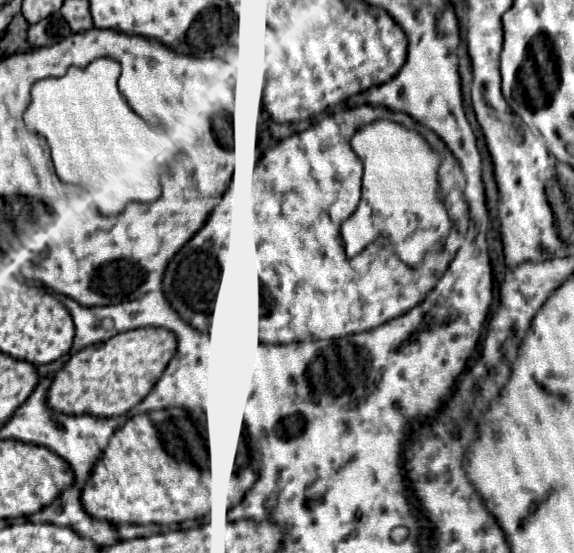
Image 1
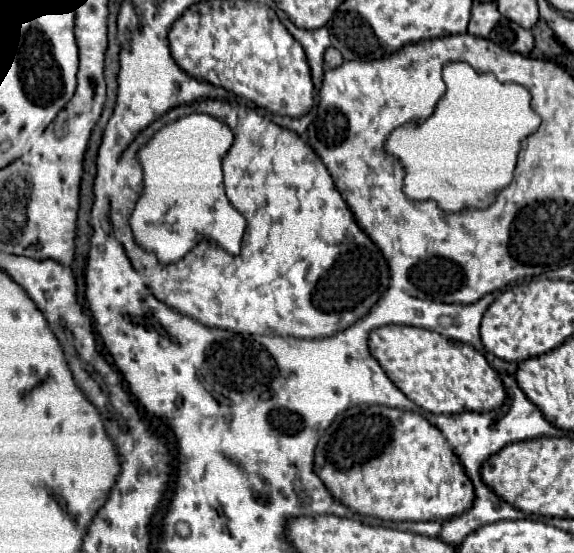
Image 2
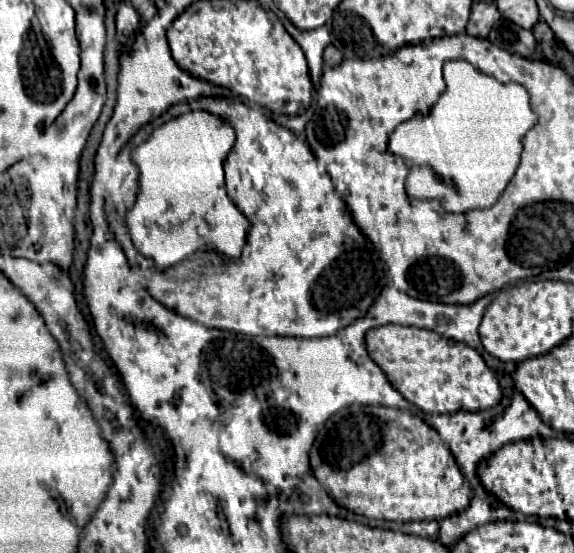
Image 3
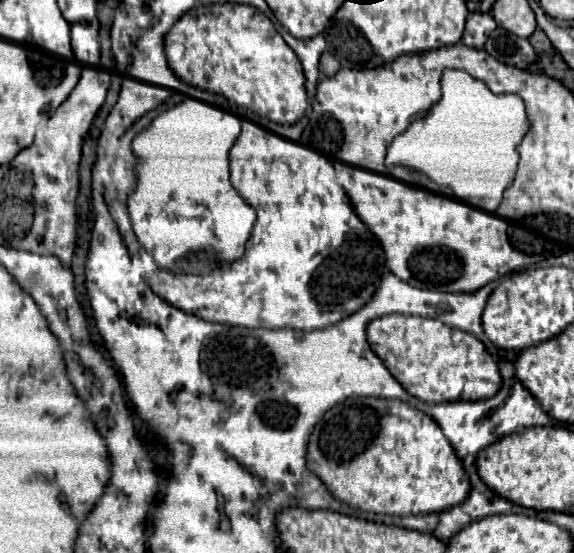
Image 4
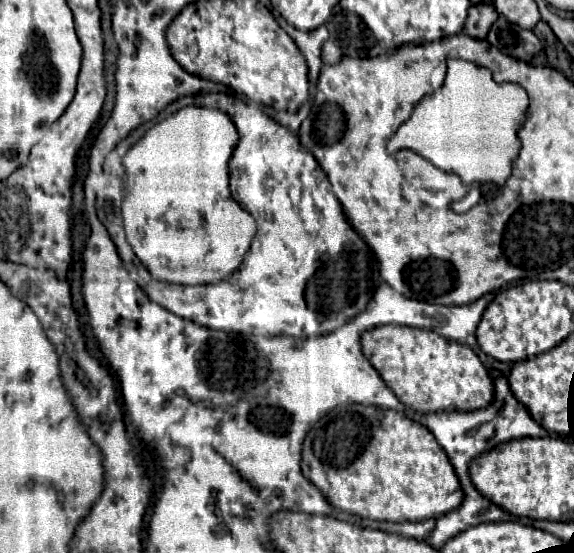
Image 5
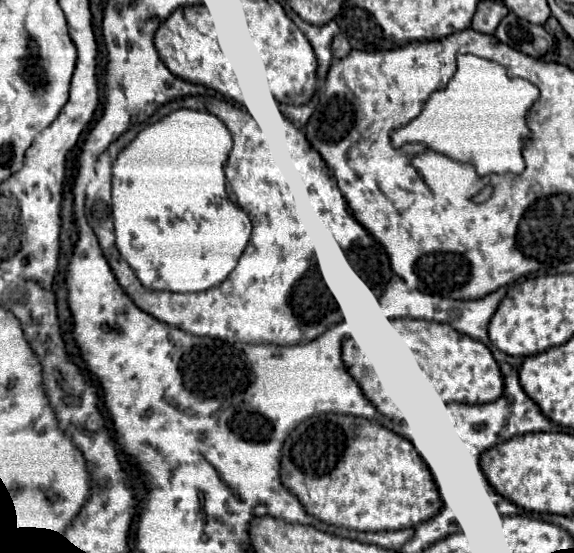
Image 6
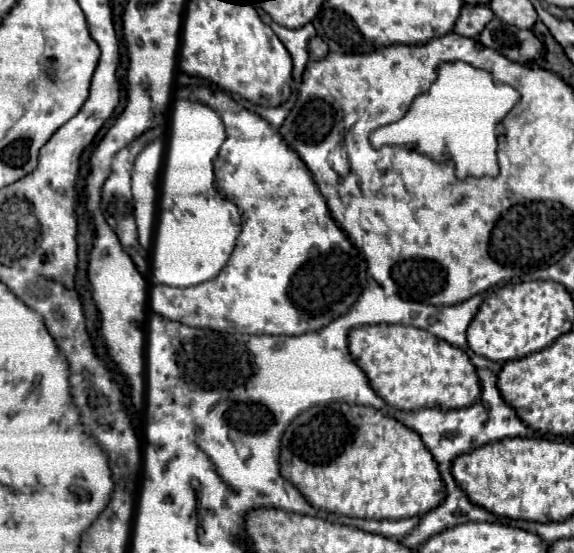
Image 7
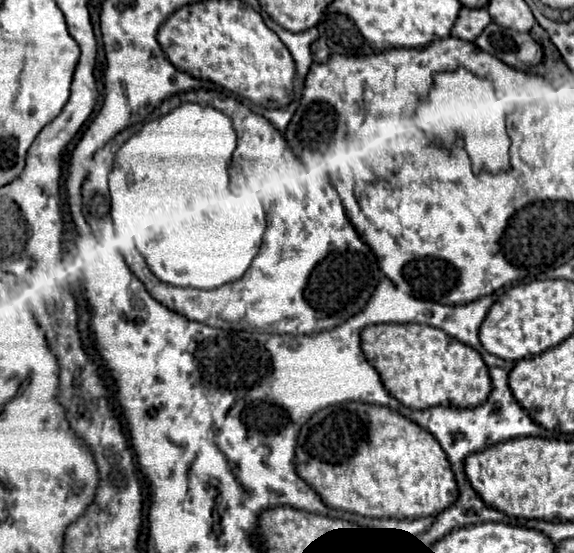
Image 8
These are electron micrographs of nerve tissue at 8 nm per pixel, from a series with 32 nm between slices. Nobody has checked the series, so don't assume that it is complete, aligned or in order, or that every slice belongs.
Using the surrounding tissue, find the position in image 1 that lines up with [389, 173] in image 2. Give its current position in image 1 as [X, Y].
[173, 176]

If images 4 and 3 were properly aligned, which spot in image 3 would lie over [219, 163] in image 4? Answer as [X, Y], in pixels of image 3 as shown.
[216, 173]

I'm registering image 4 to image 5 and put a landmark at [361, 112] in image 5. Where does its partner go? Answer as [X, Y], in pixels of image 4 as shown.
[357, 124]

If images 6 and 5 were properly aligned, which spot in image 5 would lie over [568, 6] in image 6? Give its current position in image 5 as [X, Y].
[558, 11]

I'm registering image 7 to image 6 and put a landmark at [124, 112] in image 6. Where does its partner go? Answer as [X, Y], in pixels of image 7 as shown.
[148, 111]

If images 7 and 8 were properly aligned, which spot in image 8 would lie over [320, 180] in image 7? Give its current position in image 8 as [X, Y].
[337, 177]

